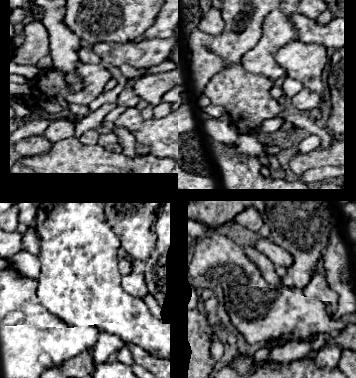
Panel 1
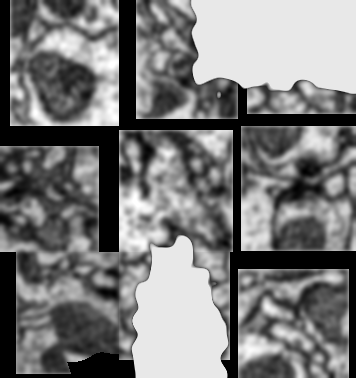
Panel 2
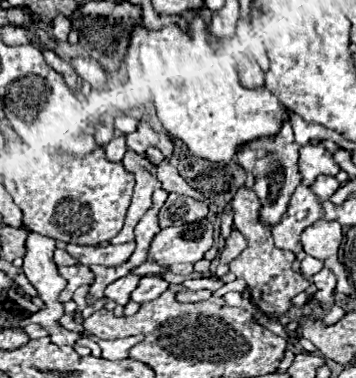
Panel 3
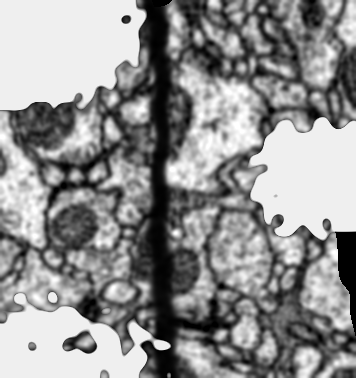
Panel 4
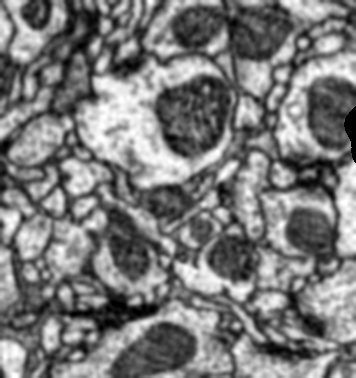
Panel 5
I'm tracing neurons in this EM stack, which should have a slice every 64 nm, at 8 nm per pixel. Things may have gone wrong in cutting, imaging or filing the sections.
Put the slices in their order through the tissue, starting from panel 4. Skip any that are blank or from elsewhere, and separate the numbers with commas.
4, 5, 2, 1, 3

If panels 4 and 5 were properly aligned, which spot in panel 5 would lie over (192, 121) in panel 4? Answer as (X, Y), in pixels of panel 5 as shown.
(151, 123)

